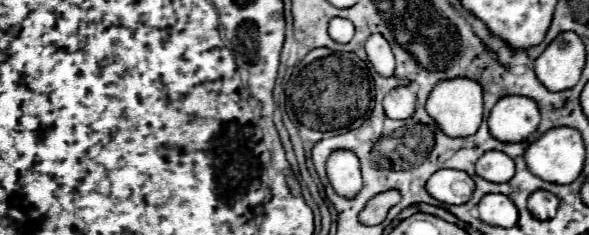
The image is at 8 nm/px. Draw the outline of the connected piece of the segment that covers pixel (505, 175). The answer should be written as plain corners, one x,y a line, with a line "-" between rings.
492,150
478,158
476,174
488,182
508,182
514,176
514,162
504,152

